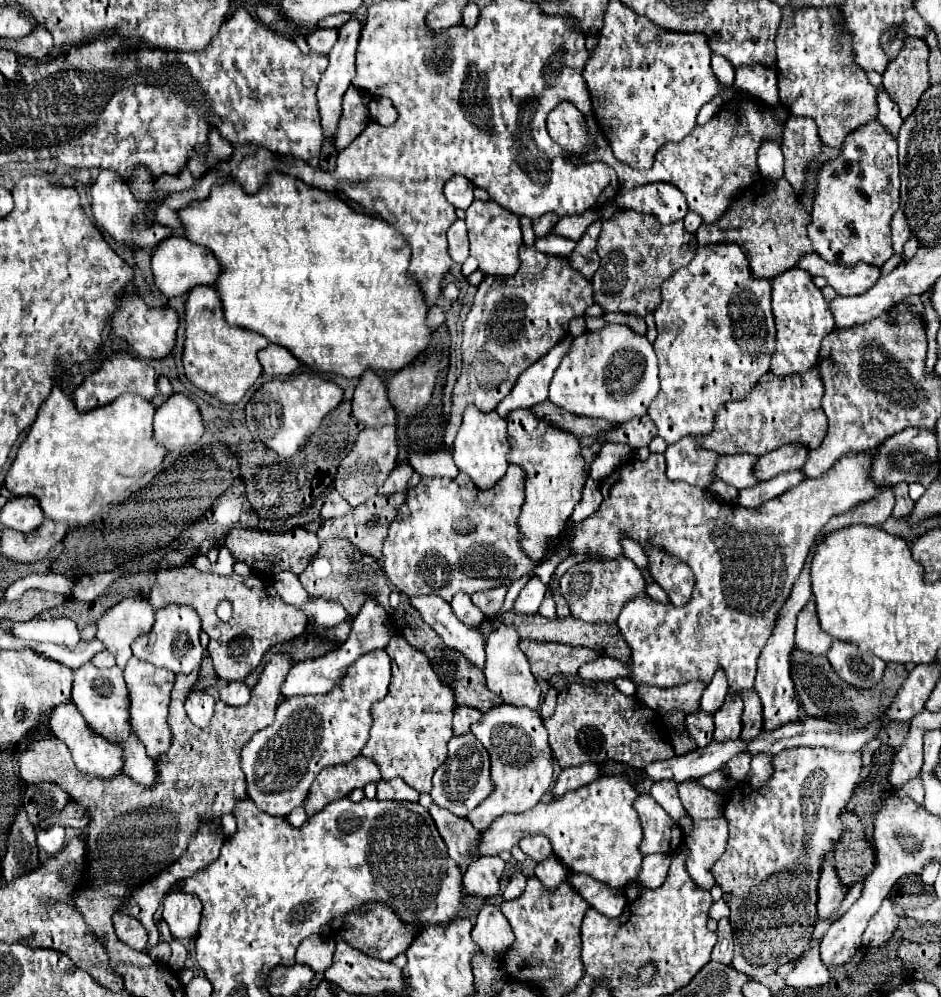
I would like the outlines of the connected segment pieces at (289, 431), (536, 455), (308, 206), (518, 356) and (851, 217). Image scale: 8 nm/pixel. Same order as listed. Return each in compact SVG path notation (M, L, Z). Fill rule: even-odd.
M299 374L285 380L273 378L261 384L261 388L249 398L245 406L247 428L251 430L255 442L273 448L283 458L291 458L303 450L311 434L321 426L321 420L337 408L341 400L343 390L335 382L323 380L317 374Z
M513 410L507 416L507 422L513 444L507 460L519 464L527 472L525 504L519 516L519 530L523 536L521 548L533 560L541 560L549 548L547 540L555 540L561 534L565 522L573 514L573 506L581 498L587 466L579 456L579 442L573 434L535 418L529 410Z
M271 172L271 184L267 184L267 188L263 188L263 192L247 194L247 192L243 192L243 186L235 178L227 176L223 184L215 184L215 188L211 188L211 196L207 200L191 202L187 208L179 210L179 220L183 226L185 238L193 240L193 244L207 246L221 264L221 272L215 282L215 290L219 292L219 300L223 304L223 314L225 314L227 324L247 328L251 332L265 336L273 344L285 346L299 362L307 364L315 372L359 378L361 372L365 372L367 368L399 370L399 368L407 366L429 342L431 330L425 324L427 306L423 302L423 294L421 294L419 286L411 278L407 278L407 262L409 262L409 254L411 254L407 242L387 222L375 220L375 216L369 216L363 212L355 212L345 200L331 196L329 192L311 188L309 184L303 184L303 180L295 180L293 176L281 176L281 172Z
M519 248L521 266L515 276L485 276L483 282L477 288L473 306L467 314L467 320L463 322L463 344L461 344L461 356L463 366L461 374L453 388L453 404L449 414L449 424L445 426L443 434L443 446L451 448L455 434L461 424L461 414L467 406L477 406L483 412L491 412L497 408L497 404L511 392L515 380L519 374L529 368L533 362L537 362L543 354L547 354L559 340L563 340L569 334L569 320L583 316L585 308L593 304L593 288L591 282L585 280L579 272L575 272L569 266L567 258L557 258L543 254L535 248Z
M877 120L857 128L843 140L841 156L825 162L817 170L817 188L813 194L811 224L807 226L813 250L831 264L873 264L881 266L893 256L891 248L891 220L899 210L899 166L897 166L897 140Z

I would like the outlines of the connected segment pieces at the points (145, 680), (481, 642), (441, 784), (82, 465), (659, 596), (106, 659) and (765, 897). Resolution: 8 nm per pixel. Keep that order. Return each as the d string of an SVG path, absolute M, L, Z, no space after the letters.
M133 656L127 668L123 670L123 676L129 688L129 700L131 700L131 706L129 706L131 730L135 730L135 736L143 742L147 756L151 756L153 760L159 760L171 744L171 728L167 724L167 710L169 710L169 694L175 682L175 674L165 668L155 668L153 664L147 664Z
M415 596L409 598L411 606L423 616L423 620L439 632L449 648L463 652L475 666L483 668L485 662L485 638L477 628L467 628L451 610L449 602L441 596Z
M473 734L453 736L449 740L449 754L447 760L435 770L433 774L433 790L431 798L437 806L453 812L455 816L467 816L475 806L479 806L489 792L493 790L489 780L489 754L483 744Z
M53 388L53 392L41 404L37 420L29 428L25 442L19 446L19 452L7 472L5 488L15 496L25 494L35 496L47 520L67 524L73 524L75 520L75 526L87 526L93 522L93 518L101 512L103 506L111 504L119 494L133 486L143 474L159 466L161 460L165 458L167 454L165 448L157 446L151 440L153 414L155 414L153 404L135 394L123 394L115 402L93 408L91 412L79 412L75 408L75 402L65 392Z
M647 584L647 594L649 594L655 602L659 602L659 604L669 604L667 592L663 592L663 588L659 588L657 584Z
M107 650L95 654L95 656L91 658L91 662L93 662L97 668L111 668L111 666L115 666L115 658L113 658L111 652L107 652Z
M799 746L795 748L787 748L783 752L775 755L772 761L774 773L769 784L763 790L753 790L749 783L742 782L732 789L729 798L725 803L725 820L729 822L729 844L725 854L715 862L713 866L713 876L717 880L717 884L723 888L723 892L731 892L731 900L729 900L729 908L731 908L731 926L733 926L733 938L735 938L735 956L733 956L733 968L753 980L765 980L771 974L777 972L777 968L781 964L787 964L791 960L795 960L797 956L803 954L803 950L807 948L811 934L813 934L813 926L817 922L817 880L819 880L819 864L821 858L833 850L833 842L839 840L839 836L843 834L843 824L839 820L839 814L843 810L843 806L847 804L849 796L855 790L855 784L859 782L859 770L861 770L861 752L856 751L855 754L847 754L847 752L835 752L835 750L827 750L827 748L818 748L811 746Z

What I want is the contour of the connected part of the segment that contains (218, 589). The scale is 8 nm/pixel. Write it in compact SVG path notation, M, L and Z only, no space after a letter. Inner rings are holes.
M189 564L179 568L167 568L157 572L157 580L147 600L155 610L167 604L195 608L197 616L201 618L203 630L209 634L207 650L213 658L213 668L223 680L243 680L251 670L259 666L263 654L271 646L279 642L289 642L303 634L307 628L305 614L279 598L273 588L273 579L267 575L217 576L213 572L201 572ZM219 600L229 600L233 604L233 616L229 622L221 622L215 616L215 606Z

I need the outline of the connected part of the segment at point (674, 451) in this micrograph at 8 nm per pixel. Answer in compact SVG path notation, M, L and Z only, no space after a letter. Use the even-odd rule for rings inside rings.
M683 436L683 440L667 446L667 478L705 490L713 480L721 454L699 448L699 440L703 440L703 436Z

